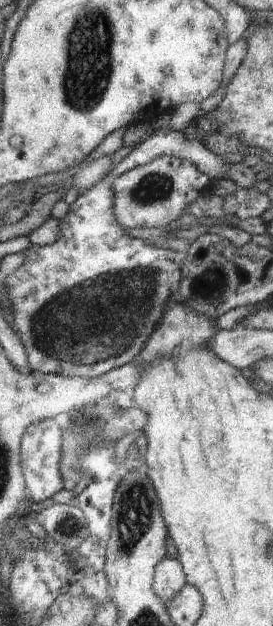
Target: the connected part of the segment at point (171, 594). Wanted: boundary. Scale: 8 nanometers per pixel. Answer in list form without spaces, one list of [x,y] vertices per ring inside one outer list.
[[[167,556],[166,560],[158,565],[155,587],[166,606],[174,601],[174,597],[178,597],[178,593],[183,592],[188,583],[185,567],[178,558]]]

